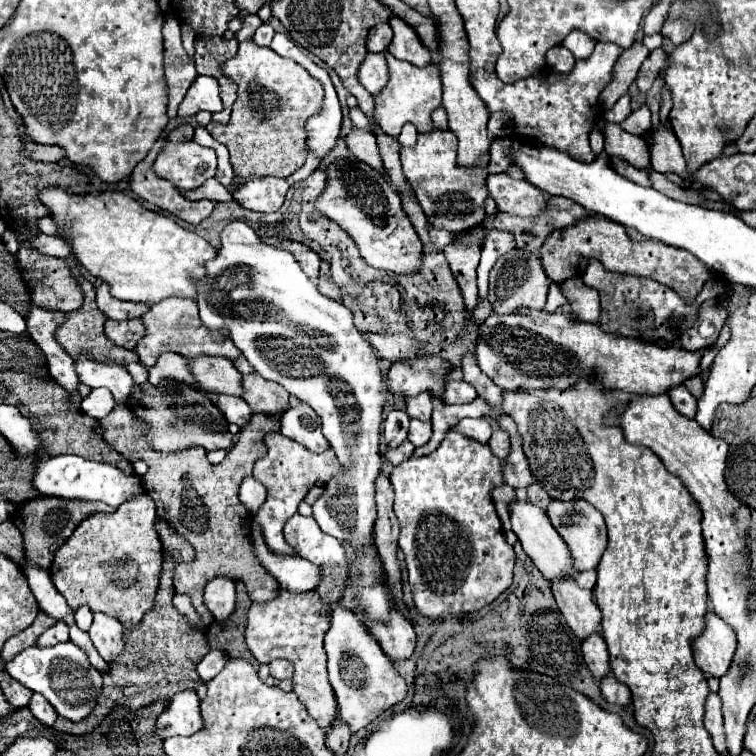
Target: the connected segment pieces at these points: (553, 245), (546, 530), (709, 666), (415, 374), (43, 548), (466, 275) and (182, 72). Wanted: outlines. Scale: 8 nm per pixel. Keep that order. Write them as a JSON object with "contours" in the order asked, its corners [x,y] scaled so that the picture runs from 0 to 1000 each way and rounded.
{"contours":[[[[782,284],[782,290],[771,290],[771,292],[774,295],[761,295],[761,300],[731,306],[721,316],[718,327],[710,332],[721,364],[734,374],[745,374],[747,369],[755,366],[769,366],[769,361],[776,356],[776,345],[790,343],[803,358],[861,366],[872,374],[880,374],[893,388],[898,388],[906,398],[914,401],[927,388],[930,377],[943,366],[943,356],[938,356],[911,332],[893,329],[874,319],[861,319],[861,316],[837,319],[824,298],[806,292],[803,287],[795,284]]],[[[681,660],[673,665],[673,684],[676,684],[676,694],[681,708],[687,710],[692,729],[702,737],[702,742],[708,745],[708,750],[721,761],[721,766],[734,766],[734,763],[750,763],[750,761],[763,761],[763,755],[755,750],[755,737],[750,729],[750,721],[745,718],[745,713],[739,710],[739,705],[734,702],[734,697],[729,694],[726,684],[721,681],[721,676],[710,668],[705,668],[700,660],[689,663]]],[[[935,806],[933,832],[917,848],[914,858],[922,882],[935,896],[954,896],[962,890],[972,864],[972,835],[940,806]]],[[[554,475],[554,480],[520,480],[520,485],[512,493],[515,515],[522,520],[530,520],[533,525],[546,525],[546,522],[554,522],[557,517],[567,517],[573,525],[581,525],[583,512],[597,491],[597,480],[591,480],[591,483],[594,483],[594,488],[586,493],[581,485],[581,475]]],[[[54,657],[54,660],[41,660],[33,663],[30,668],[22,671],[17,681],[17,692],[30,700],[30,716],[33,716],[33,737],[46,742],[54,753],[65,753],[67,742],[73,737],[73,729],[94,710],[99,697],[118,681],[128,676],[152,676],[149,671],[131,665],[131,663],[89,663],[78,657]]],[[[594,321],[586,329],[591,348],[610,380],[615,403],[620,409],[620,414],[626,411],[626,406],[631,403],[631,374],[628,374],[628,356],[634,351],[634,340],[636,340],[636,321]]],[[[229,20],[218,22],[216,54],[218,54],[218,104],[221,104],[221,126],[224,126],[221,152],[231,155],[237,136],[242,134],[247,118],[261,102],[261,94],[258,94],[258,83],[247,75],[239,60],[239,33]]]]}

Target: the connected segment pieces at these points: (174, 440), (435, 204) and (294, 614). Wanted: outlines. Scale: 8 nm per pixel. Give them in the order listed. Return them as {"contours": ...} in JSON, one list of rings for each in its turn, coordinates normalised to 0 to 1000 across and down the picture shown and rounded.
{"contours":[[[[197,504],[189,509],[179,509],[176,517],[168,525],[168,538],[176,544],[176,549],[194,562],[192,581],[205,597],[216,599],[231,599],[250,591],[271,591],[274,597],[284,594],[306,594],[308,591],[308,575],[303,573],[303,560],[295,554],[295,546],[287,541],[287,536],[276,528],[276,522],[266,515],[239,509],[245,515],[224,520],[213,520],[208,512],[202,512]]],[[[575,171],[573,176],[565,176],[565,179],[554,179],[549,194],[538,194],[538,197],[533,194],[530,197],[533,231],[544,242],[546,253],[552,258],[552,266],[565,284],[565,292],[570,292],[570,298],[575,303],[589,303],[597,308],[618,306],[642,290],[642,263],[644,263],[642,237],[644,237],[644,216],[647,216],[647,202],[644,202],[644,210],[639,210],[639,221],[634,221],[634,226],[618,226],[618,221],[610,221],[610,224],[604,221],[602,208],[604,208],[602,179],[597,173],[581,173],[581,171]]],[[[369,779],[361,795],[332,798],[332,803],[327,806],[324,827],[324,851],[343,877],[358,877],[369,869],[388,877],[388,914],[427,967],[433,967],[438,962],[438,954],[446,948],[446,925],[433,898],[433,869],[427,858],[427,840],[435,829],[433,806],[435,800],[425,798],[417,782],[388,784],[380,779]]]]}

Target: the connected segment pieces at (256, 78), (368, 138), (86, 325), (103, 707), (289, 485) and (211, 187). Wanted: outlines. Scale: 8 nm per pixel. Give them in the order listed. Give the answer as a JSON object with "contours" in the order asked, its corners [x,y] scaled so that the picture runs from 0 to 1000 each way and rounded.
{"contours":[[[[332,52],[316,57],[316,70],[295,86],[300,99],[313,112],[313,134],[308,136],[303,163],[276,163],[274,173],[306,202],[311,242],[345,234],[382,234],[401,218],[403,173],[401,163],[422,147],[427,115],[396,83],[366,73],[358,62],[343,62]]],[[[467,168],[467,173],[456,181],[456,189],[459,189],[462,200],[475,213],[480,213],[480,216],[491,218],[493,224],[499,224],[501,229],[507,229],[507,216],[501,210],[501,197],[499,197],[499,189],[496,189],[496,179],[491,173]]],[[[94,337],[94,340],[89,340],[86,343],[89,345],[89,353],[94,356],[94,364],[102,369],[102,374],[104,374],[104,380],[107,380],[107,388],[110,388],[110,403],[102,409],[102,411],[94,411],[94,414],[86,414],[86,425],[75,433],[75,438],[73,438],[73,448],[75,448],[75,454],[97,472],[97,475],[102,475],[104,470],[118,470],[126,480],[168,480],[168,478],[184,478],[184,472],[181,472],[181,467],[179,464],[171,464],[171,462],[165,462],[165,459],[155,459],[152,454],[147,454],[142,446],[139,446],[139,440],[136,440],[136,430],[139,430],[139,417],[128,409],[128,403],[126,403],[126,380],[123,380],[123,374],[118,374],[104,358],[102,358],[102,353],[104,353],[104,348],[102,348],[102,343]]],[[[216,726],[216,747],[213,747],[213,763],[210,763],[210,779],[205,790],[205,803],[200,803],[184,827],[179,827],[171,837],[163,837],[163,861],[155,874],[144,877],[144,885],[134,890],[136,896],[136,911],[134,919],[120,940],[118,948],[107,954],[91,954],[86,948],[75,948],[70,964],[97,970],[97,972],[110,972],[115,967],[123,967],[131,954],[152,935],[152,933],[168,933],[176,938],[192,935],[202,930],[205,925],[226,925],[231,914],[239,911],[258,911],[263,906],[263,893],[258,890],[258,880],[276,864],[274,845],[271,840],[263,840],[247,819],[242,819],[226,792],[231,787],[229,776],[229,758],[231,758],[231,739],[229,734]]],[[[356,570],[348,578],[348,586],[353,589],[353,602],[345,604],[343,610],[337,610],[335,631],[353,644],[353,660],[345,668],[345,673],[337,679],[335,687],[345,694],[348,710],[353,716],[353,724],[358,724],[358,729],[390,731],[374,713],[374,694],[380,692],[380,687],[385,681],[393,679],[393,668],[406,655],[406,649],[419,639],[433,642],[440,631],[451,628],[454,615],[446,610],[443,597],[438,591],[427,599],[411,599],[401,589],[374,578],[369,570]]],[[[276,237],[271,239],[266,247],[261,247],[258,253],[242,253],[242,258],[247,258],[247,263],[279,263],[279,266],[308,266],[308,258],[303,255],[303,250],[287,237]]]]}

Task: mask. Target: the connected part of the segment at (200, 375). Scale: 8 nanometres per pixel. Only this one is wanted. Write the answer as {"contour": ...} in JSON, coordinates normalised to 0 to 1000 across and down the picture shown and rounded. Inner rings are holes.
{"contour":[[[263,470],[247,472],[247,483],[263,512],[269,512],[271,517],[300,520],[311,525],[319,522],[319,493],[308,485],[303,475]]]}

